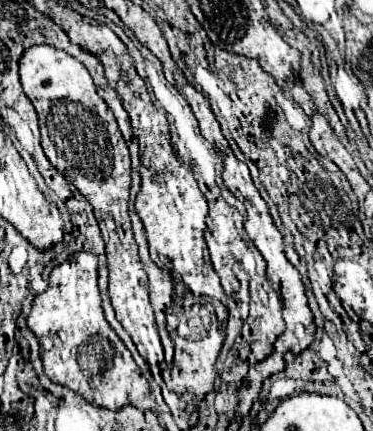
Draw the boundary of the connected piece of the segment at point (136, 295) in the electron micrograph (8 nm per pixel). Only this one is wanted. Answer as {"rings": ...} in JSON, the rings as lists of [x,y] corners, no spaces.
{"rings":[[[30,46],[18,60],[18,74],[24,94],[34,106],[42,108],[40,134],[42,148],[50,164],[72,182],[80,194],[92,204],[94,216],[106,242],[108,260],[108,292],[118,322],[132,336],[140,356],[158,366],[164,360],[162,344],[156,330],[154,312],[148,300],[148,278],[138,260],[138,246],[132,236],[128,218],[128,190],[130,190],[130,154],[118,130],[116,118],[98,96],[92,76],[68,52],[54,46]]]}

